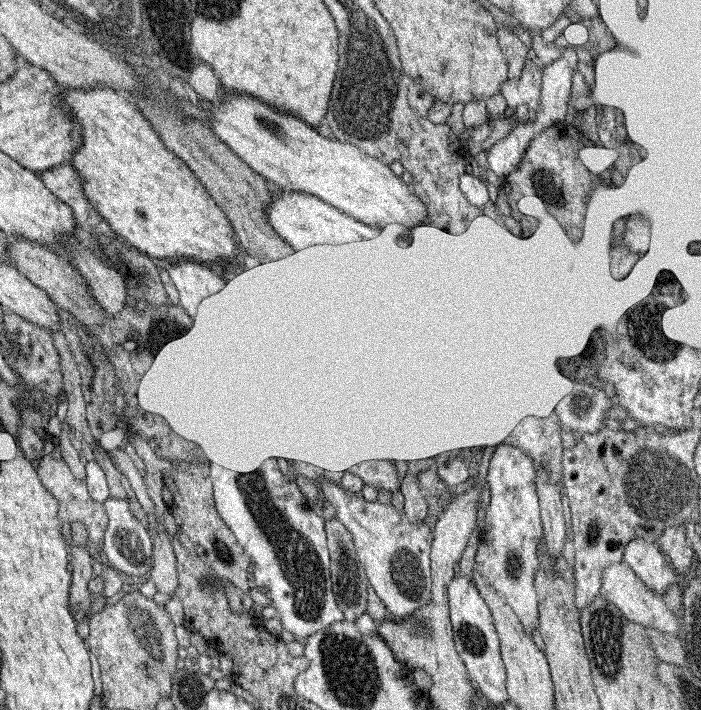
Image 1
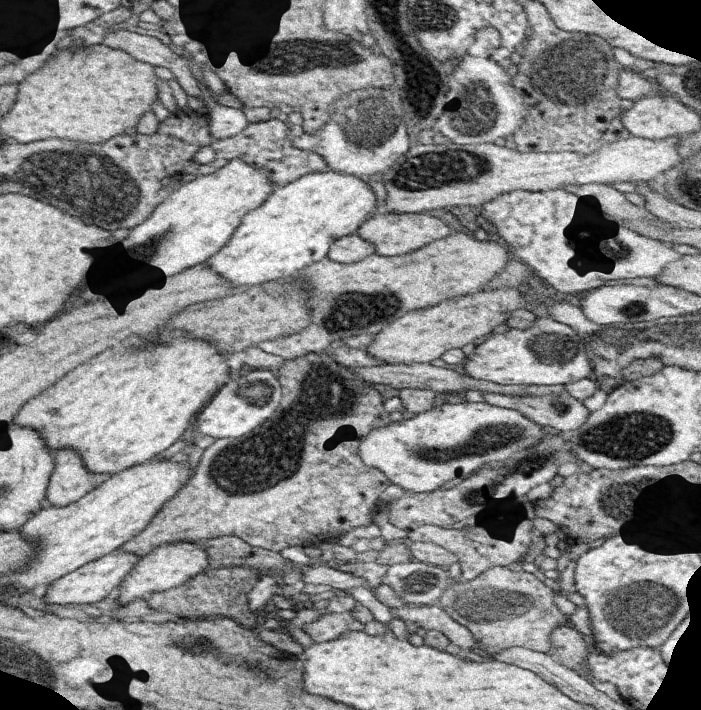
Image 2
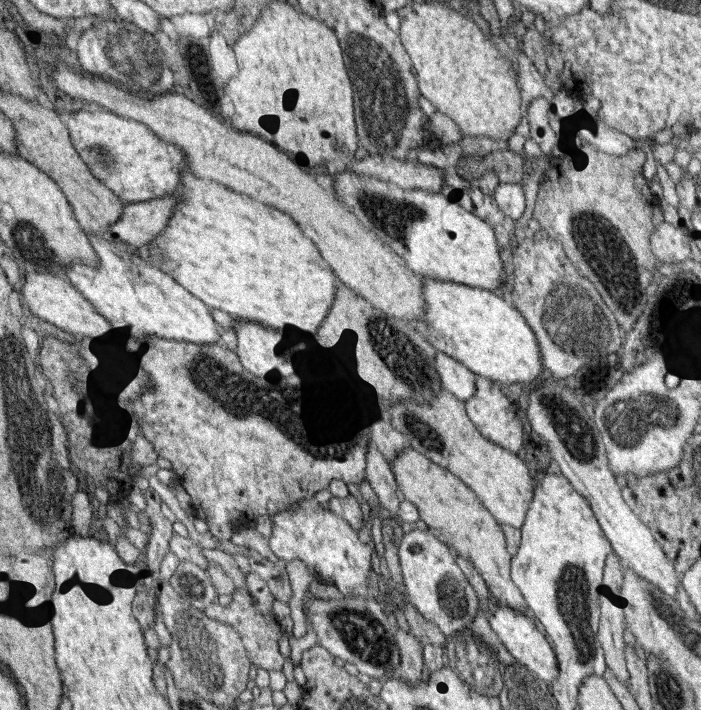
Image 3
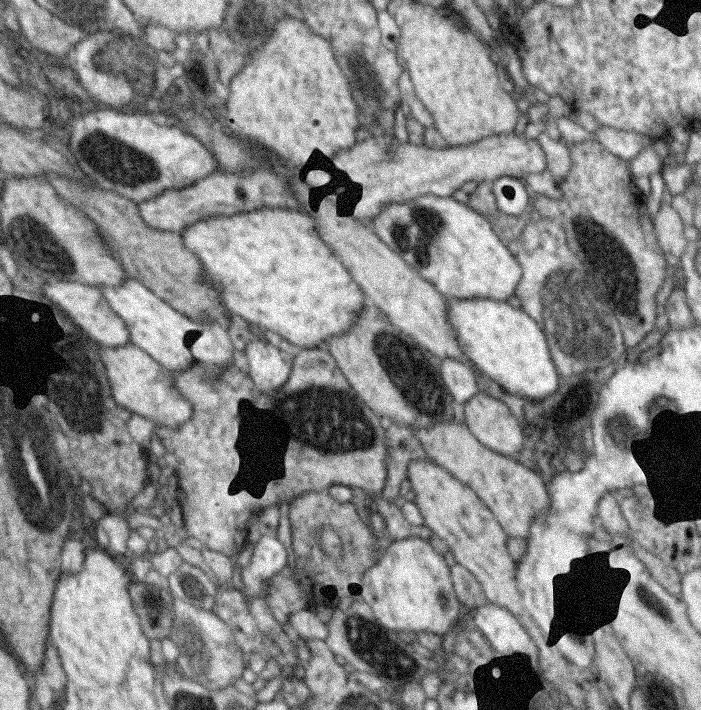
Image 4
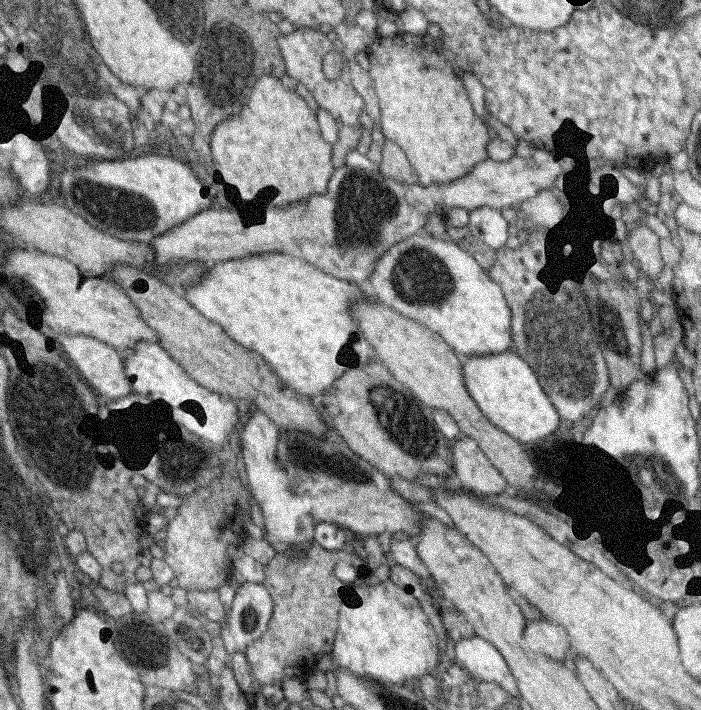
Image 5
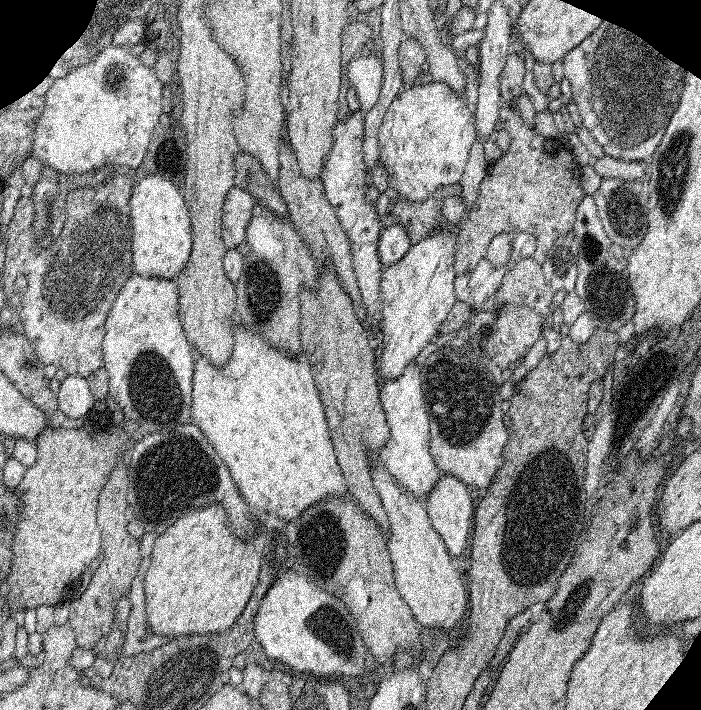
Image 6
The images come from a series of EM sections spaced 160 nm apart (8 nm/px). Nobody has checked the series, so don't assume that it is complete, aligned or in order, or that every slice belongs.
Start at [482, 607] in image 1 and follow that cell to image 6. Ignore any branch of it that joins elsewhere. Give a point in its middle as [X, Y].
[363, 73]

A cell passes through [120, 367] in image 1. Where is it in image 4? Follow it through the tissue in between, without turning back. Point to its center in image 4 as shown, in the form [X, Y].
[229, 468]

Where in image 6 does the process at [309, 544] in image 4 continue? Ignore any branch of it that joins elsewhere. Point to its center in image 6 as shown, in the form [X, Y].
[534, 187]

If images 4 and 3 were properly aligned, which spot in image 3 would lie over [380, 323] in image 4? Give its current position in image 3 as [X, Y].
[380, 323]

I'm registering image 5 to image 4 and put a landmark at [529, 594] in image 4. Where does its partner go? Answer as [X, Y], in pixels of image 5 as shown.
[522, 630]

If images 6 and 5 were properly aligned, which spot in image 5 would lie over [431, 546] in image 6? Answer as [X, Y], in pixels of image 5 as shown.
[113, 336]

